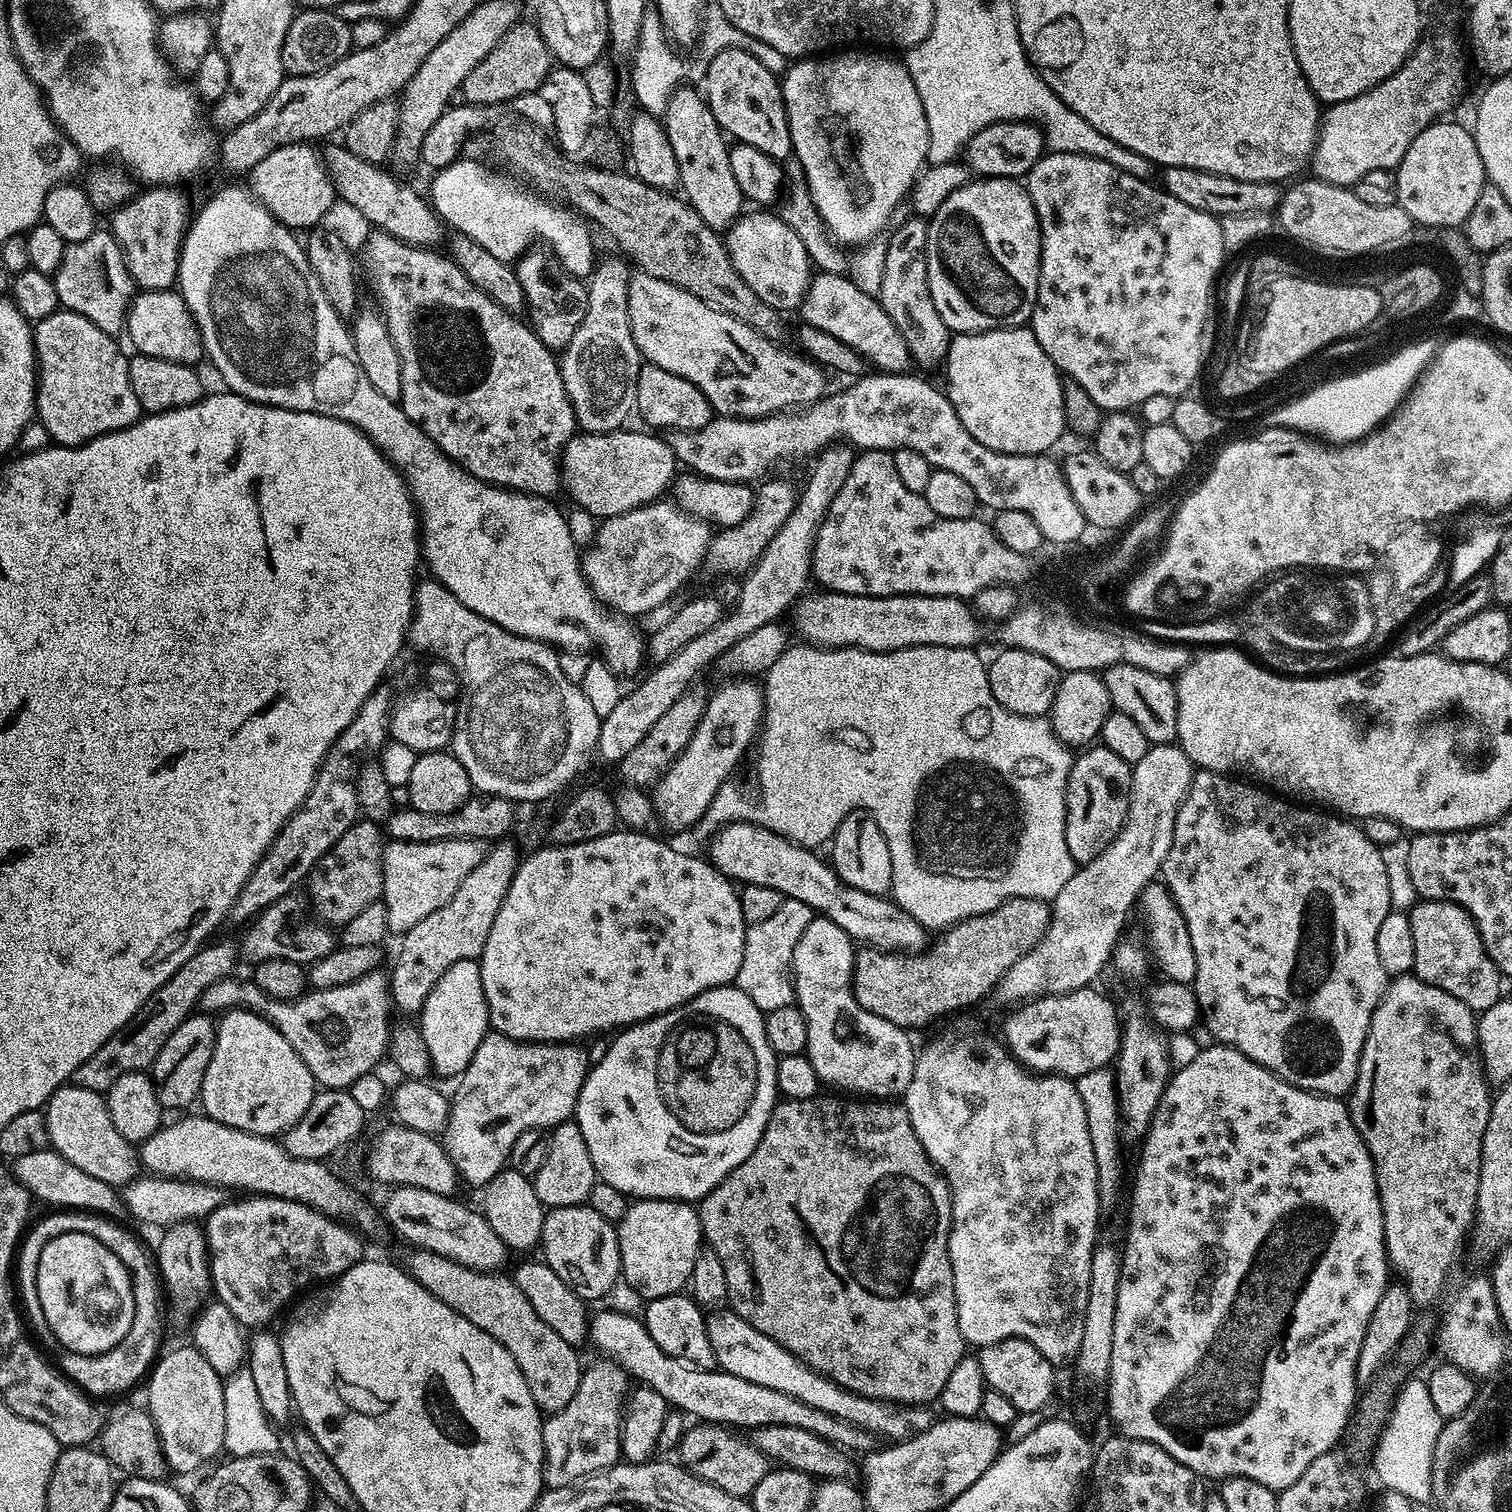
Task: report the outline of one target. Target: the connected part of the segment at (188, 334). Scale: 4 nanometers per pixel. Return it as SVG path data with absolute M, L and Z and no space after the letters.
M172 288L141 291L128 308L126 336L132 339L135 351L142 356L153 356L170 360L175 364L199 365L204 356L204 343L198 326L181 298L179 291Z

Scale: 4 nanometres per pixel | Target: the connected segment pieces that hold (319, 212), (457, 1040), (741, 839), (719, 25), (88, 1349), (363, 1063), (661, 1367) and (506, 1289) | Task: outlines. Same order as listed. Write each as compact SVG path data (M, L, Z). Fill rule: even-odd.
M311 143L287 144L278 150L274 150L274 154L266 154L266 158L262 158L262 162L258 162L258 166L254 166L250 173L252 179L252 192L257 196L255 199L259 201L267 212L274 214L274 218L278 218L284 225L293 230L311 230L321 223L320 220L332 208L332 203L337 203L338 197L336 187L332 184L332 175L328 173L328 166L324 163L324 157L319 151L315 152Z
M476 960L454 962L454 966L434 982L434 990L430 990L418 1014L418 1027L422 1042L426 1042L430 1050L432 1072L459 1077L466 1070L470 1058L474 1058L474 1050L478 1050L490 1031L486 994L482 990L482 974Z
M734 823L728 824L712 836L707 845L707 859L723 875L733 882L741 885L757 884L758 886L770 886L770 890L778 890L785 898L797 899L810 906L816 914L827 919L842 928L854 942L870 948L879 948L882 952L902 952L907 950L912 954L920 954L929 947L929 933L918 923L906 910L899 908L895 900L885 898L883 895L864 893L862 890L854 889L840 880L839 874L827 859L819 860L817 853L810 848L795 844L779 836L770 829L760 828L756 824Z
M709 3L705 7L704 21L701 24L700 39L696 42L692 54L693 60L684 60L676 54L677 49L668 39L667 32L661 22L659 13L649 10L643 16L642 26L639 28L639 40L636 43L636 49L632 53L632 88L639 102L638 105L643 111L655 116L663 115L666 102L664 101L664 93L662 90L673 91L684 78L692 78L703 75L709 66L709 62L714 59L722 50L726 49L742 49L750 53L754 58L761 62L762 66L770 70L777 76L783 75L787 68L788 58L769 46L766 42L757 39L751 39L748 34L743 34L742 30L734 27L733 23L726 18L721 8L716 3ZM676 51L676 52L675 52Z
M67 1232L46 1242L38 1258L38 1302L42 1306L42 1314L46 1314L50 1330L56 1336L56 1344L80 1355L98 1355L118 1346L134 1322L134 1290L128 1271L119 1258L110 1254L102 1242L90 1238L88 1232Z
M377 970L366 974L362 979L350 982L346 986L333 988L317 988L308 990L295 1000L276 1000L259 988L255 979L239 980L239 975L233 974L206 986L198 1005L199 1011L204 1014L222 1014L233 1008L247 1008L269 1020L274 1027L294 1046L298 1058L306 1062L310 1074L316 1079L321 1089L339 1088L348 1089L362 1074L377 1071L380 1059L385 1059L388 1050L388 1037L394 1027L393 1021L388 1021L394 1016L394 1005L390 995L390 976L387 971Z
M600 1312L597 1316L595 1313L588 1325L588 1334L590 1344L600 1351L601 1357L620 1365L633 1381L639 1382L643 1387L658 1390L658 1394L662 1394L662 1398L673 1409L689 1417L696 1416L692 1418L697 1421L723 1424L736 1430L783 1424L798 1426L854 1454L871 1454L878 1447L878 1437L873 1432L834 1418L822 1410L814 1410L814 1406L806 1406L806 1402L798 1402L798 1398L790 1398L790 1394L782 1394L782 1390L758 1386L758 1382L746 1382L746 1378L734 1378L734 1374L729 1372L693 1368L682 1358L674 1358L658 1350L658 1342L650 1338L643 1319L636 1317L635 1320L624 1312Z
M417 1248L409 1253L406 1263L409 1276L430 1290L438 1302L446 1302L446 1306L462 1314L466 1322L474 1322L478 1330L486 1330L494 1342L510 1350L510 1358L518 1362L518 1370L522 1370L522 1378L526 1378L526 1386L530 1386L530 1394L534 1394L534 1402L540 1410L551 1414L564 1409L581 1381L584 1368L578 1358L579 1351L575 1345L563 1341L542 1318L538 1318L538 1314L534 1314L534 1306L526 1302L526 1294L518 1290L511 1275L479 1272L450 1258L428 1252L425 1248Z

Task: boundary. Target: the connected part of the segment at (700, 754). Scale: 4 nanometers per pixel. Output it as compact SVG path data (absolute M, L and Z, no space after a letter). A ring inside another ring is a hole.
M732 678L727 682L729 684L711 693L686 750L682 750L682 754L651 789L656 819L672 832L680 832L683 828L695 829L710 802L714 801L718 788L730 780L731 772L739 766L748 747L751 744L753 747L761 731L765 718L763 687L752 678Z

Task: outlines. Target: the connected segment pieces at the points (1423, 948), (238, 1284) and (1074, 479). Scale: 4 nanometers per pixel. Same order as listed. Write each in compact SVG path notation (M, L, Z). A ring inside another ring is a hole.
M1420 900L1412 905L1408 917L1410 918L1410 928L1414 930L1414 962L1416 963L1414 975L1422 982L1430 982L1430 986L1438 986L1438 990L1446 990L1446 994L1454 994L1454 998L1458 998L1458 1002L1466 1002L1466 1006L1470 1006L1472 1011L1477 1014L1486 1011L1501 1000L1502 977L1500 971L1498 966L1494 966L1490 954L1486 954L1486 946L1478 934L1478 926L1472 921L1465 908L1449 900ZM1456 960L1462 960L1462 962L1458 962L1458 966L1464 964L1464 966L1470 966L1472 970L1476 966L1488 966L1488 982L1490 984L1484 984L1484 990L1478 990L1478 992L1470 990L1472 984L1454 984L1454 978L1448 978L1448 970L1450 972L1456 970Z
M259 1194L243 1197L242 1201L236 1203L230 1200L228 1203L214 1210L205 1217L204 1229L207 1238L208 1255L209 1255L209 1275L210 1284L217 1298L217 1301L223 1303L230 1312L236 1317L239 1323L246 1328L260 1328L268 1323L288 1302L288 1300L302 1287L310 1283L312 1280L320 1280L318 1282L326 1282L342 1275L346 1270L360 1262L363 1257L361 1235L351 1227L348 1227L341 1221L335 1221L330 1216L323 1215L320 1211L309 1207L304 1203L296 1200L278 1199L274 1196L261 1196Z
M1095 451L1076 452L1073 456L1063 457L1062 467L1066 486L1070 486L1070 494L1074 494L1074 502L1078 502L1078 510L1082 510L1085 521L1096 528L1118 528L1125 526L1140 515L1142 498L1138 490L1134 490L1134 482L1130 482L1127 472L1119 472L1106 462L1098 459Z

